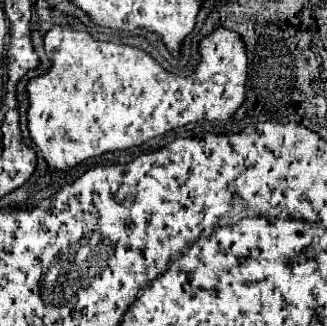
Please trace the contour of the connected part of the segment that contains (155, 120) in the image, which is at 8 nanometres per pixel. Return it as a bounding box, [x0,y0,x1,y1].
[25,25,247,171]

